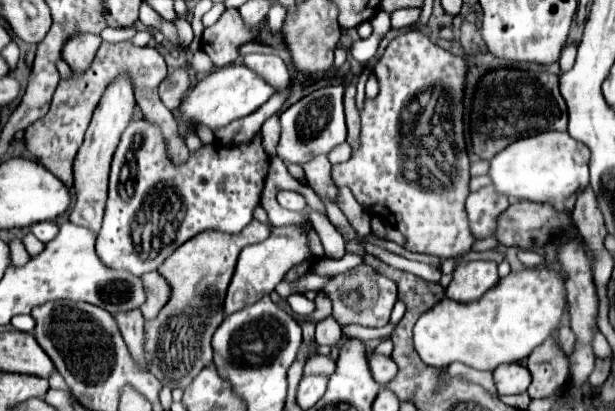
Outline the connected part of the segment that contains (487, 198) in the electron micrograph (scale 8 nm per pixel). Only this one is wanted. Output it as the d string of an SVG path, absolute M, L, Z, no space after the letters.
M492 186L472 192L466 198L466 212L468 212L470 232L474 240L494 238L498 214L502 214L502 210L506 210L508 206L510 206L510 200L506 196L496 194Z

